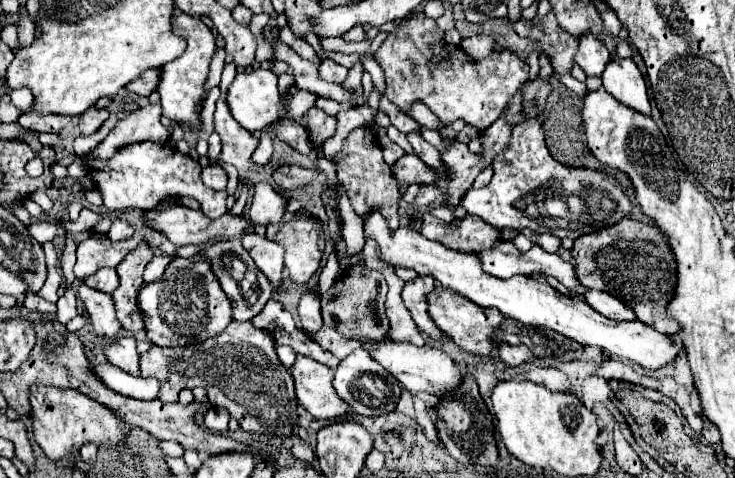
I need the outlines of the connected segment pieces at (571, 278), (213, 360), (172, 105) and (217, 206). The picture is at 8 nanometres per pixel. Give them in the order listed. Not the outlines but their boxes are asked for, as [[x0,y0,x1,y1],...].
[[478,242,586,294],[140,322,298,438],[158,12,216,134],[90,142,226,218]]

